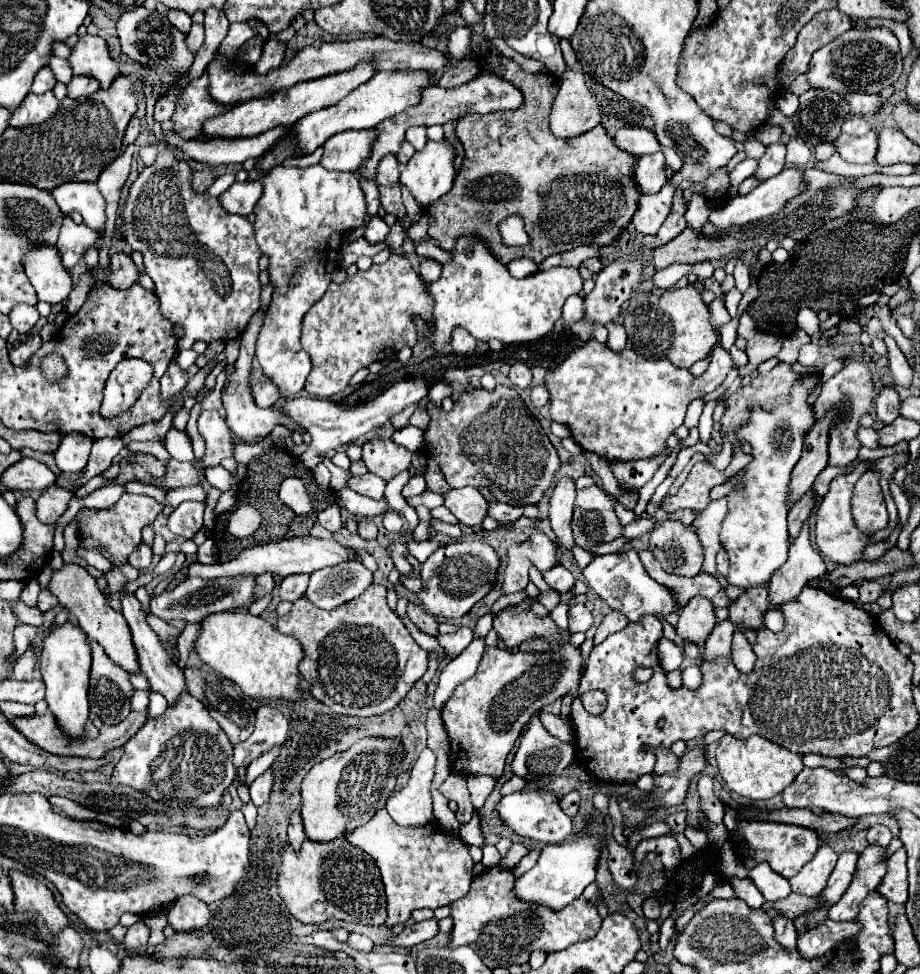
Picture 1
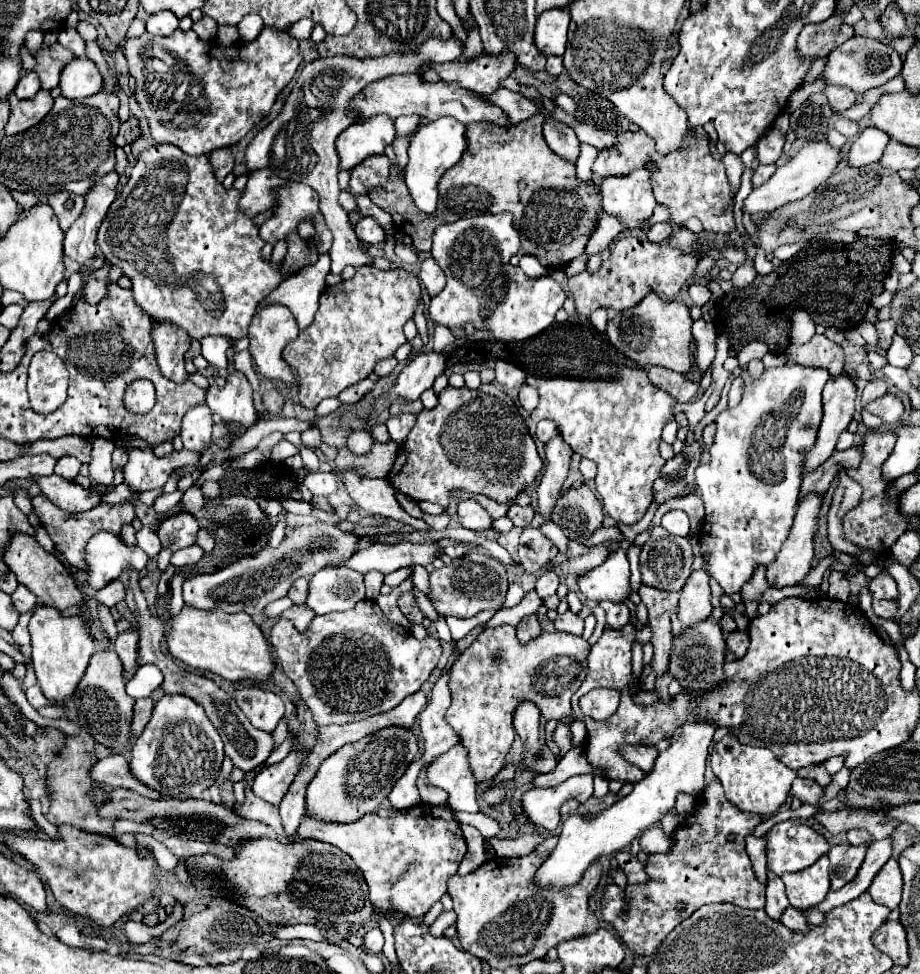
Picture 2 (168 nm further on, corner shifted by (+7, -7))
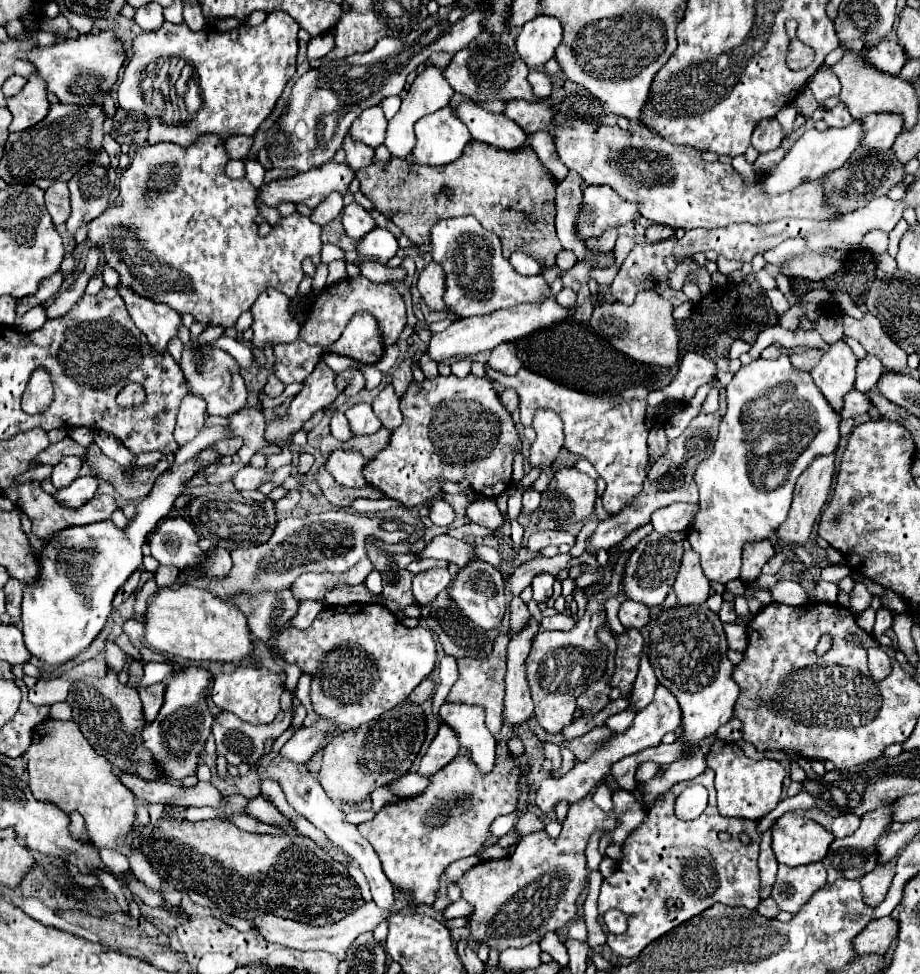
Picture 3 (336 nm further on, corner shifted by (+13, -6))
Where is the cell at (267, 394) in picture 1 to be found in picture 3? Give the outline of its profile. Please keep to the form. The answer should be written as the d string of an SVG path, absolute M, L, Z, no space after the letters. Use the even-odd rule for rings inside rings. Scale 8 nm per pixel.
M270 374L270 376L268 376L268 382L266 382L266 386L264 386L264 394L270 396L270 398L276 398L276 396L282 394L284 388L286 388L286 386L282 384L282 380L276 378L276 374Z

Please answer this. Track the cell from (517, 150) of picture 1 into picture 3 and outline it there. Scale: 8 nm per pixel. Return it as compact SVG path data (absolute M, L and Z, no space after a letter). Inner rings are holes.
M472 140L462 158L446 166L414 166L410 158L392 158L386 168L376 164L364 166L364 170L356 172L356 178L360 180L360 190L382 208L384 214L394 214L394 220L400 220L402 232L416 244L430 240L430 228L438 220L474 216L486 230L498 234L504 258L510 258L514 252L524 252L540 266L550 268L562 250L554 232L556 182L530 146L510 154Z

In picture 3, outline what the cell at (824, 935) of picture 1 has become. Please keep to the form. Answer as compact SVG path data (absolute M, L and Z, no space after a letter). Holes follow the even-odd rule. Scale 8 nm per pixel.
M766 898L766 900L760 900L760 906L756 906L758 908L758 912L764 916L768 916L768 918L774 918L780 910L776 908L776 902L772 900L772 898Z

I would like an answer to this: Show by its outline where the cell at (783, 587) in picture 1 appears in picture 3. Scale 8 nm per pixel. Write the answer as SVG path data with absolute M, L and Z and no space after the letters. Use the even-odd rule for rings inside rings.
M822 454L818 458L814 458L814 462L810 462L810 466L800 474L798 482L796 482L796 488L794 488L794 502L792 502L792 508L788 512L788 518L786 522L778 528L778 544L776 544L776 552L780 550L790 550L790 544L798 542L798 544L804 544L812 532L812 526L816 522L816 516L820 514L820 502L826 502L828 498L828 492L830 492L830 484L832 484L832 476L834 476L834 460L836 460L836 454Z

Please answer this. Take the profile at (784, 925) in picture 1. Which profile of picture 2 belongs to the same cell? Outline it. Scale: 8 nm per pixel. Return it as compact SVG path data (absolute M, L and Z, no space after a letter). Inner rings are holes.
M768 871L768 883L766 883L766 907L764 907L764 911L766 911L772 919L780 921L780 917L782 917L782 913L784 913L784 909L786 909L788 905L790 905L790 903L788 903L786 895L784 895L784 883L782 883L782 879Z

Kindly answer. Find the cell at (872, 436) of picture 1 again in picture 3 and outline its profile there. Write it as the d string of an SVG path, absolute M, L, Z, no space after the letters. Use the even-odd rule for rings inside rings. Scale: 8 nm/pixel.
M782 354L778 360L764 360L758 358L754 362L750 362L748 366L742 366L730 380L730 384L726 386L728 392L728 412L720 422L720 432L718 438L714 442L714 452L710 454L710 458L706 458L698 470L696 470L696 482L700 486L700 510L692 522L692 532L688 534L688 542L694 546L694 550L700 554L702 560L702 570L704 576L708 580L726 584L730 580L740 578L740 558L742 558L742 546L746 542L754 542L754 540L762 540L762 538L772 538L772 532L786 520L790 504L792 504L792 490L794 484L798 480L798 476L806 470L806 466L820 454L830 454L834 452L834 448L838 448L840 442L840 432L838 432L838 424L840 424L840 416L834 414L834 410L830 410L830 404L826 402L826 398L822 398L822 394L818 394L818 386L814 384L814 380L810 378L810 372L802 372L798 368L792 366L788 354Z

